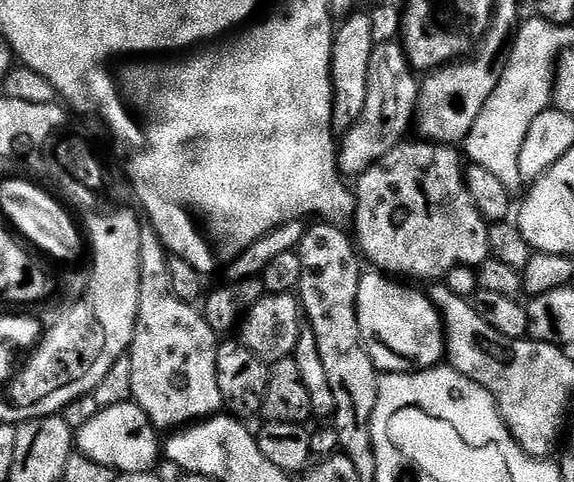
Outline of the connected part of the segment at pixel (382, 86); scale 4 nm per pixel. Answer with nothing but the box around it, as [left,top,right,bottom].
[337,42,419,177]

